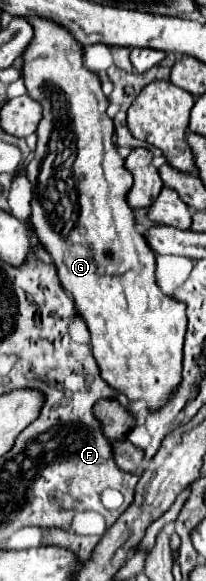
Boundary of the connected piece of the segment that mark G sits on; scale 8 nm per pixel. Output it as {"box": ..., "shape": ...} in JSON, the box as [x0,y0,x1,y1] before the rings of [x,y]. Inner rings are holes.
{"box":[22,17,186,411],"shape":[[[34,17],[34,19],[28,19],[28,23],[34,27],[34,37],[32,41],[28,43],[28,47],[24,49],[22,53],[22,79],[26,81],[26,89],[28,89],[28,95],[38,101],[44,109],[44,117],[38,125],[38,147],[34,151],[34,159],[30,161],[28,169],[26,169],[26,175],[32,183],[32,225],[36,227],[36,233],[38,233],[38,239],[46,245],[48,253],[52,255],[54,259],[54,265],[58,269],[58,277],[60,277],[60,283],[66,291],[70,291],[74,303],[76,303],[76,309],[78,313],[82,315],[82,319],[86,321],[88,325],[88,331],[90,331],[90,345],[92,345],[92,353],[94,353],[94,359],[100,367],[100,373],[102,373],[102,379],[114,387],[118,393],[130,397],[130,399],[144,399],[146,401],[146,407],[150,411],[162,407],[170,393],[178,387],[178,381],[182,377],[182,345],[184,345],[184,335],[186,335],[186,305],[178,299],[172,299],[168,295],[164,295],[160,291],[160,287],[156,285],[156,277],[154,277],[154,271],[156,271],[156,261],[154,261],[154,251],[148,247],[144,235],[140,231],[136,231],[136,219],[134,219],[134,213],[132,213],[132,207],[126,203],[126,195],[128,191],[132,189],[132,173],[124,167],[124,159],[120,157],[120,153],[116,151],[116,145],[112,141],[112,135],[114,135],[114,125],[112,125],[112,119],[106,115],[106,107],[108,107],[108,99],[106,95],[102,93],[100,89],[100,79],[96,73],[88,71],[82,63],[82,45],[72,37],[72,33],[50,21],[50,19],[42,19],[42,17]],[[28,71],[36,71],[34,77],[28,79]]]}

